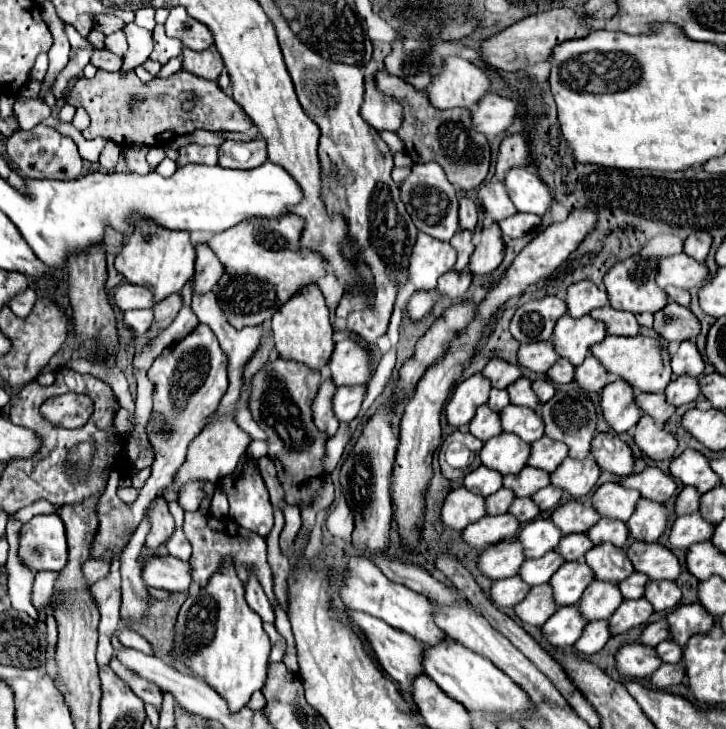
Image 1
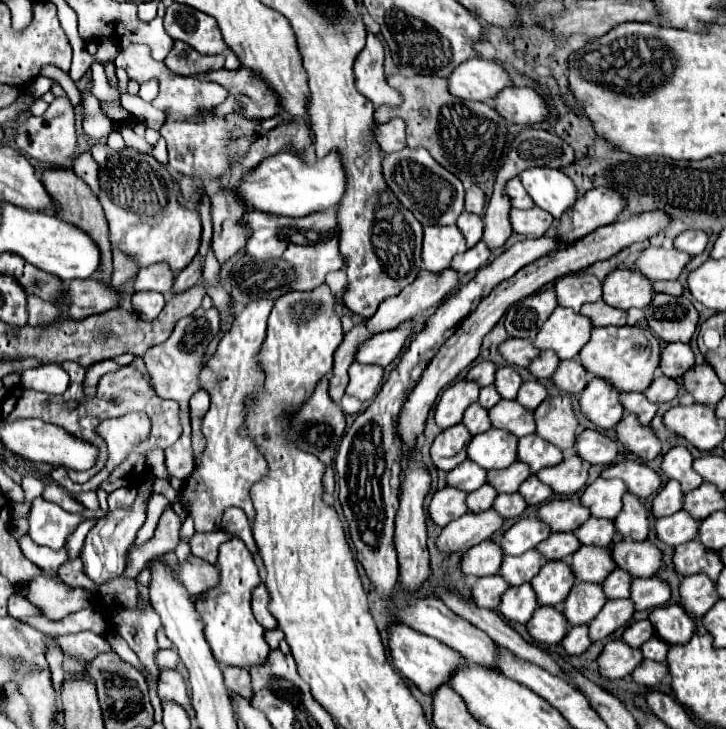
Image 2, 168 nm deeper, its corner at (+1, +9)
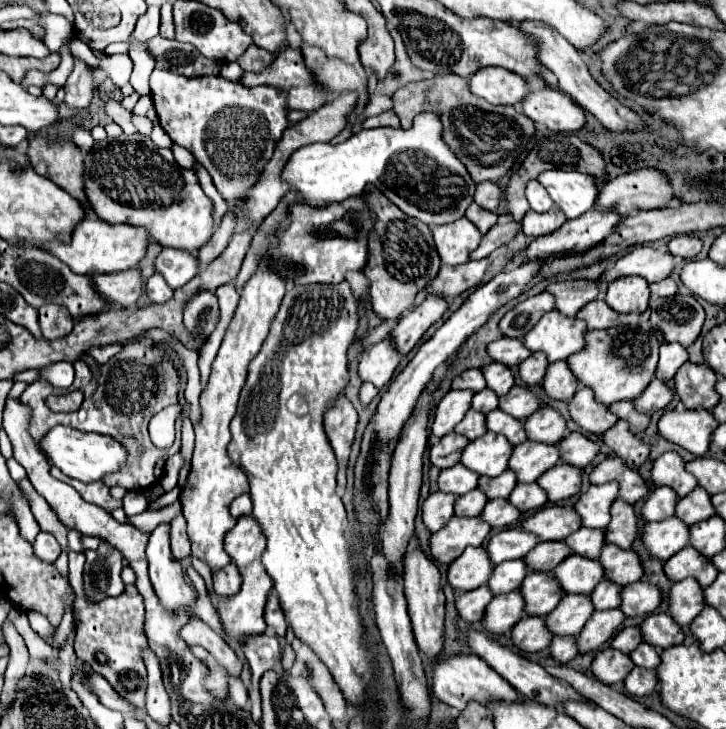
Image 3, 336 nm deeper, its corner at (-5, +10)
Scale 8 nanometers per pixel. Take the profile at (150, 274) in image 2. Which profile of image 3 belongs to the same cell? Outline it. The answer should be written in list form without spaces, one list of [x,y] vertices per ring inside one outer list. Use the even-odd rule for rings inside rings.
[[[164,248],[156,258],[156,272],[164,276],[164,280],[176,290],[190,282],[198,272],[198,256],[190,256],[190,252],[178,252],[176,248]]]

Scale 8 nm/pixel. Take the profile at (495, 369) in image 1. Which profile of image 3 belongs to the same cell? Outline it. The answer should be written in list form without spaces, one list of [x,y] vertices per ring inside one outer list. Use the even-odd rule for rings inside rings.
[[[464,370],[462,374],[458,374],[452,380],[452,388],[454,390],[472,390],[472,392],[480,392],[486,388],[486,380],[482,376],[482,370]]]

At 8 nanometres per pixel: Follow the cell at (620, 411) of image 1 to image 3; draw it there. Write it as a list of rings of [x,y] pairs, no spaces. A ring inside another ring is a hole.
[[[578,388],[572,400],[568,402],[570,418],[590,434],[604,434],[608,428],[616,424],[616,416],[608,412],[608,406],[598,404],[590,388]]]

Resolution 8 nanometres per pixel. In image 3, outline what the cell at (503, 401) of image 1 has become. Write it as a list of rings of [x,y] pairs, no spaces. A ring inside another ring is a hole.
[[[484,388],[482,392],[474,394],[472,398],[472,408],[482,412],[482,414],[488,414],[492,410],[498,408],[498,396],[494,396],[494,392],[490,392],[490,388]]]

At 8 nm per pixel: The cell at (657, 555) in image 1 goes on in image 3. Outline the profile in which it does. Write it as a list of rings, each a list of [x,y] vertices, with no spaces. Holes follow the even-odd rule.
[[[604,546],[598,562],[602,564],[602,570],[606,570],[604,578],[618,584],[618,586],[638,582],[644,574],[640,558],[632,550],[620,550],[616,546]]]

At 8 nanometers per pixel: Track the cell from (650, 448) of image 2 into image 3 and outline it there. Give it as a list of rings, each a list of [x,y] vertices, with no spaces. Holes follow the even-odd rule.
[[[618,420],[608,432],[604,432],[602,442],[618,456],[628,468],[638,468],[650,454],[650,446],[628,430],[624,420]]]

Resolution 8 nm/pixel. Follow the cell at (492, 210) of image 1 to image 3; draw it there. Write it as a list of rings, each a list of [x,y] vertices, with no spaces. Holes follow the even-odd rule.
[[[530,180],[528,188],[526,188],[526,198],[530,202],[530,208],[536,212],[546,212],[554,206],[554,200],[550,200],[548,192],[542,188],[542,184],[538,180]]]

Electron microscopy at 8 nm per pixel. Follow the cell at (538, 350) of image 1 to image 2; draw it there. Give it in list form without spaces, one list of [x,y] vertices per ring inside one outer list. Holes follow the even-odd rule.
[[[508,339],[500,345],[500,353],[508,363],[528,367],[532,359],[540,355],[540,349],[536,349],[536,345],[532,345],[530,339]]]

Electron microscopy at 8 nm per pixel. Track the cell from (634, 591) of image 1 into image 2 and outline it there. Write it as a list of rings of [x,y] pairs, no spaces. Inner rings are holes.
[[[616,569],[616,573],[610,573],[608,579],[602,583],[604,593],[608,599],[624,599],[630,593],[630,577],[624,573],[624,569]]]

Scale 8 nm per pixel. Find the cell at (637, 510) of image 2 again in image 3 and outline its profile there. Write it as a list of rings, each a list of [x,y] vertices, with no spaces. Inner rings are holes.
[[[616,498],[610,508],[610,526],[606,528],[606,544],[614,544],[622,550],[630,550],[634,538],[636,538],[636,514],[630,504]]]

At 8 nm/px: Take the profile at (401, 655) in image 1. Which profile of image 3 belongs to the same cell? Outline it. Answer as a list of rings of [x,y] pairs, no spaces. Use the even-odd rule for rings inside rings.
[[[458,654],[452,658],[442,658],[432,672],[432,692],[436,694],[438,700],[446,702],[448,706],[456,710],[464,710],[468,702],[480,702],[480,704],[492,704],[492,700],[502,700],[502,702],[514,702],[520,700],[520,694],[514,686],[510,686],[494,668],[490,668],[482,658],[474,654]]]

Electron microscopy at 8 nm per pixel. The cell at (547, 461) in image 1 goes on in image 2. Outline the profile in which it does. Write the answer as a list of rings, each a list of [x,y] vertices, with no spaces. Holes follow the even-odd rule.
[[[536,433],[528,437],[520,437],[518,441],[518,461],[528,463],[532,467],[532,473],[538,473],[544,467],[558,465],[562,461],[562,449],[552,445],[550,441],[544,441]]]

